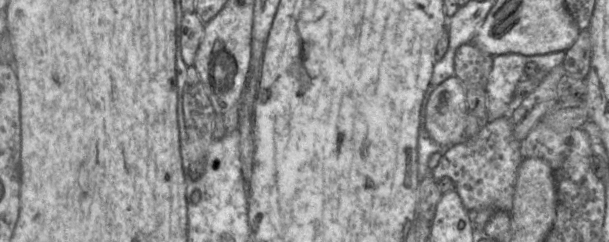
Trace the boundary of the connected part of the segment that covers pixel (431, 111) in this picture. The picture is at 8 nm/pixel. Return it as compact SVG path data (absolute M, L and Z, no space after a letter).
M453 75L431 92L426 105L425 128L436 143L453 146L466 140L467 113L465 86Z

